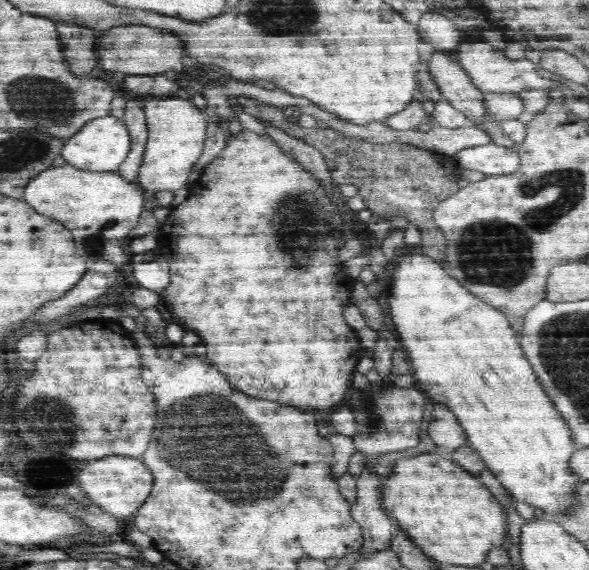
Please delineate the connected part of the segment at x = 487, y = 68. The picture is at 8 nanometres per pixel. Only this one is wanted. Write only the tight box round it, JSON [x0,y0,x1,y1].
[457,41,572,96]

